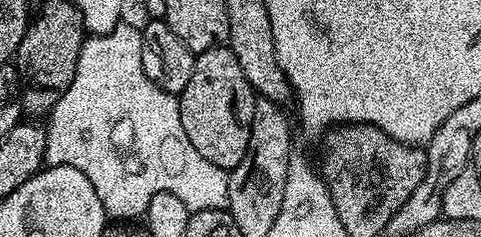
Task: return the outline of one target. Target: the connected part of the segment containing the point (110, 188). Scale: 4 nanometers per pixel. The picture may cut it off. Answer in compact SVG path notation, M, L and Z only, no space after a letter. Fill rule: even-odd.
M121 23L113 27L113 31L91 35L84 40L73 83L69 83L69 91L61 95L45 121L46 164L77 167L77 171L93 183L93 191L97 191L97 199L101 199L103 210L111 219L142 218L149 207L149 199L158 193L177 195L177 199L181 199L181 203L192 211L226 206L228 170L209 163L209 159L205 159L193 143L189 143L185 127L181 127L178 96L166 93L153 83L153 79L145 75L145 67L141 67L142 38L138 24Z

